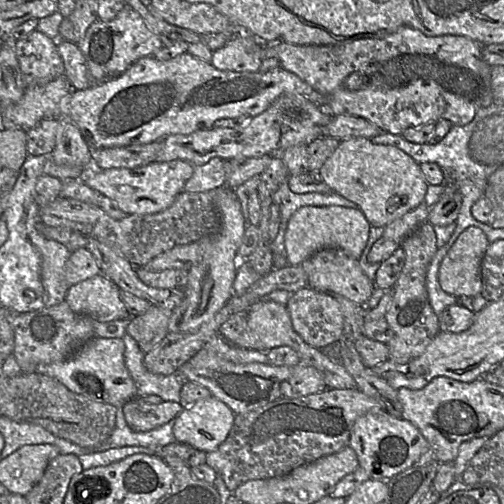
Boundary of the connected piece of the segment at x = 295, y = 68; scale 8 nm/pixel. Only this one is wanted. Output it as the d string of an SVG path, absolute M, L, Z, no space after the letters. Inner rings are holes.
M403 27L396 32L383 37L364 38L351 41L345 41L334 45L294 45L283 41L274 43L262 43L263 58L276 58L280 67L286 71L297 75L301 80L306 82L316 92L324 97L324 104L322 105L332 115L349 115L360 117L370 121L378 126L383 132L394 135L401 135L406 129L411 127L420 127L430 122L436 123L440 120L448 120L453 125L465 126L469 124L475 117L479 109L488 107L495 103L491 89L491 67L482 57L483 46L477 42L464 37L455 35L444 36L426 36L419 30L412 27ZM353 73L361 73L367 78L366 87L357 91L350 91L344 86L346 77Z

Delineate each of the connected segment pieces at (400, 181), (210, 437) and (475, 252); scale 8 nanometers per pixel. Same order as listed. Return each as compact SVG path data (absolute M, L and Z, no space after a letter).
M362 137L340 141L337 149L318 172L323 181L330 187L332 193L353 202L373 227L385 227L423 204L428 188L420 164L414 161L413 158L396 147L375 144L371 139Z
M213 396L200 399L195 404L184 408L174 419L173 435L175 442L189 444L205 452L214 451L229 435L235 415L224 402Z
M467 228L441 262L439 283L453 296L475 297L482 291L481 264L490 242L479 228Z

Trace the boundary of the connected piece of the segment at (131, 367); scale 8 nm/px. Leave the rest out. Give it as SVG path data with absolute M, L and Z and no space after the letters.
M128 334L122 338L125 344L125 365L136 384L136 397L159 396L163 401L180 401L180 392L185 379L175 372L170 375L153 374L143 363L145 353Z

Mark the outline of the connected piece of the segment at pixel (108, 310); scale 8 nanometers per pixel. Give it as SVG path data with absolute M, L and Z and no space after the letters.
M101 273L71 286L66 302L73 312L90 316L99 323L130 317L119 288Z

